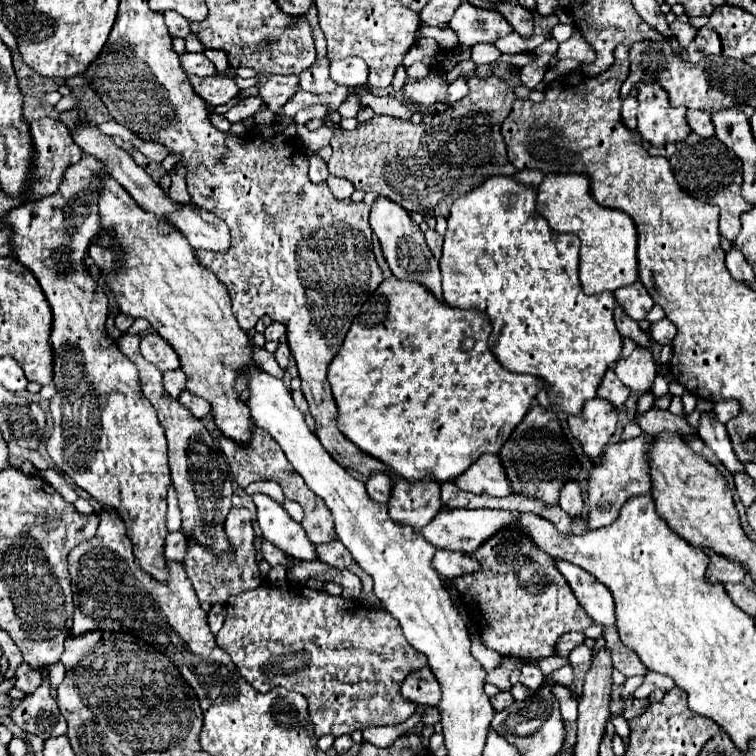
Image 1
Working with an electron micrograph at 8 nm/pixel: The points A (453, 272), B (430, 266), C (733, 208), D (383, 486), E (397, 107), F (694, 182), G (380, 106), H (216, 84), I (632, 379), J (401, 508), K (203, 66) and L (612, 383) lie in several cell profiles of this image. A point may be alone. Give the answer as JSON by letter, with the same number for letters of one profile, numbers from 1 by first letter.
{"A":1,"B":2,"C":3,"D":4,"E":5,"F":3,"G":5,"H":6,"I":7,"J":8,"K":9,"L":10}

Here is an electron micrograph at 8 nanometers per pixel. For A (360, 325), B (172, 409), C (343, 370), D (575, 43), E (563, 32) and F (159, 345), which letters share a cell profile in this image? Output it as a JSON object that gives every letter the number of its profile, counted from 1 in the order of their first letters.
{"A":1,"B":2,"C":1,"D":3,"E":4,"F":5}

